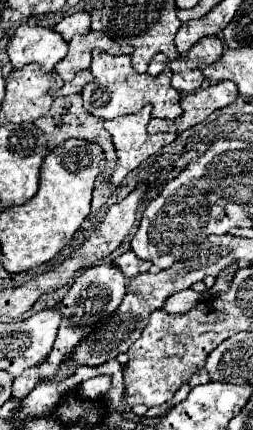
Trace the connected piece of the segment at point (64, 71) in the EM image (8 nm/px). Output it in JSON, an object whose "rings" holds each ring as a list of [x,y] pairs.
{"rings":[[[91,31],[87,35],[77,35],[69,41],[69,53],[55,65],[55,71],[61,75],[63,81],[71,81],[75,73],[89,69],[91,65],[91,51],[101,49],[111,55],[131,55],[133,49],[125,45],[117,45],[111,41],[103,31]]]}

